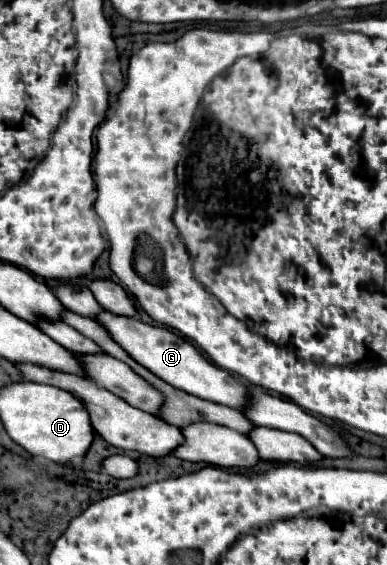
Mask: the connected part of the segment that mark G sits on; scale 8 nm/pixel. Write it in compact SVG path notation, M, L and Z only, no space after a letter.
M102 312L98 316L98 322L112 334L116 342L120 342L128 350L128 354L132 354L136 362L144 364L150 372L156 372L156 376L160 376L162 380L168 380L168 384L172 384L174 388L192 392L194 396L200 396L204 400L212 400L216 404L224 404L236 410L244 410L248 406L250 392L242 382L238 382L228 370L222 370L212 362L208 362L196 346L186 342L182 336L170 332L168 328L144 324L136 318L116 316L110 312Z

